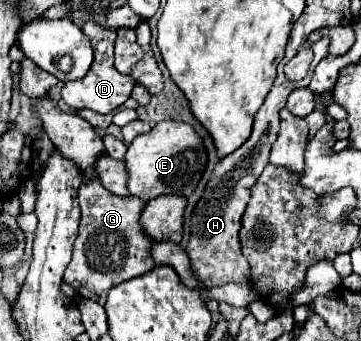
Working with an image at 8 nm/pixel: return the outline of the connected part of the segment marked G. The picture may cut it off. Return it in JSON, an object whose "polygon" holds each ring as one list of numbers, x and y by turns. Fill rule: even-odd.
{"polygon":[[98,180,82,184,77,196,81,221,75,239,72,260,64,272,64,282,72,284,74,290,88,300,106,302,108,290,124,280,150,272,156,264,150,254,154,240,142,230,140,214,146,206,140,198,118,198,110,194]]}

